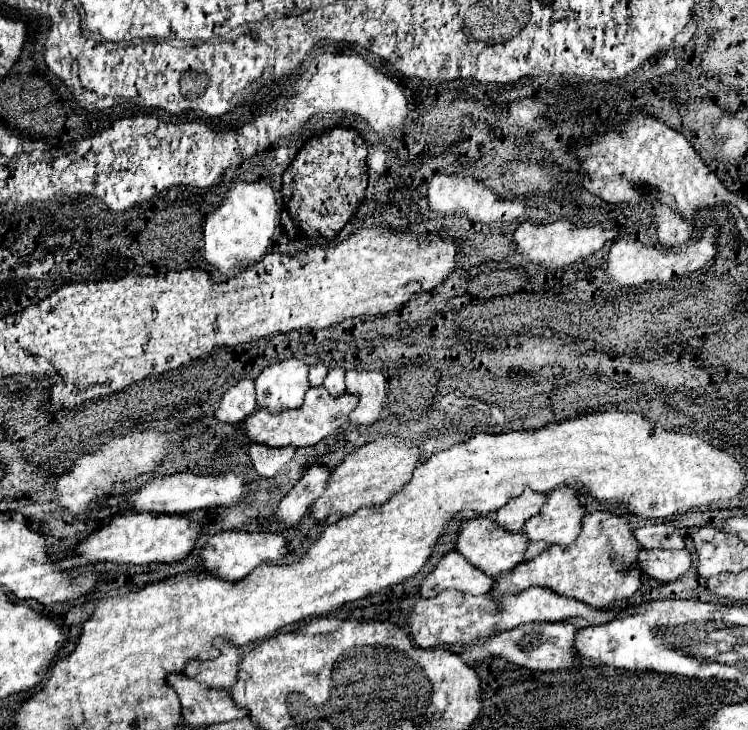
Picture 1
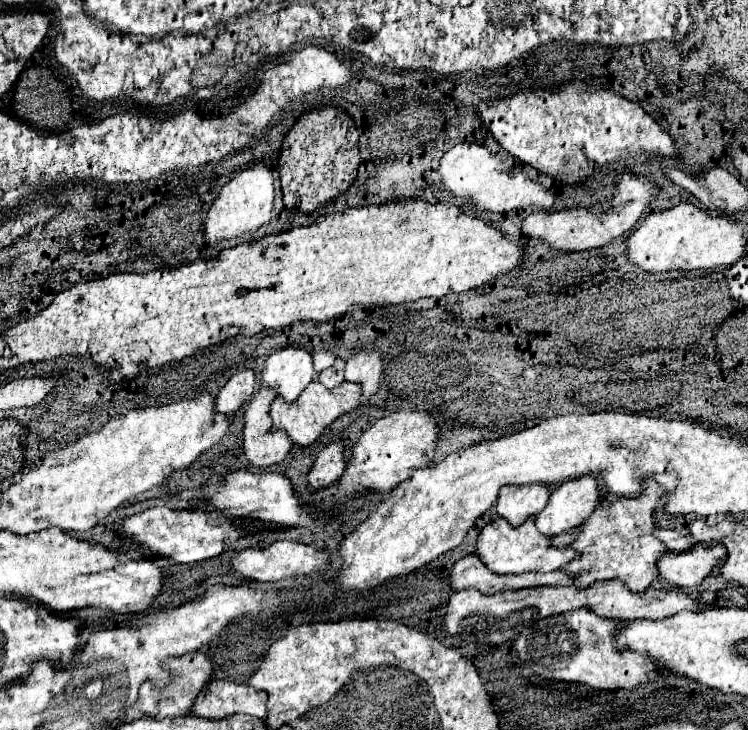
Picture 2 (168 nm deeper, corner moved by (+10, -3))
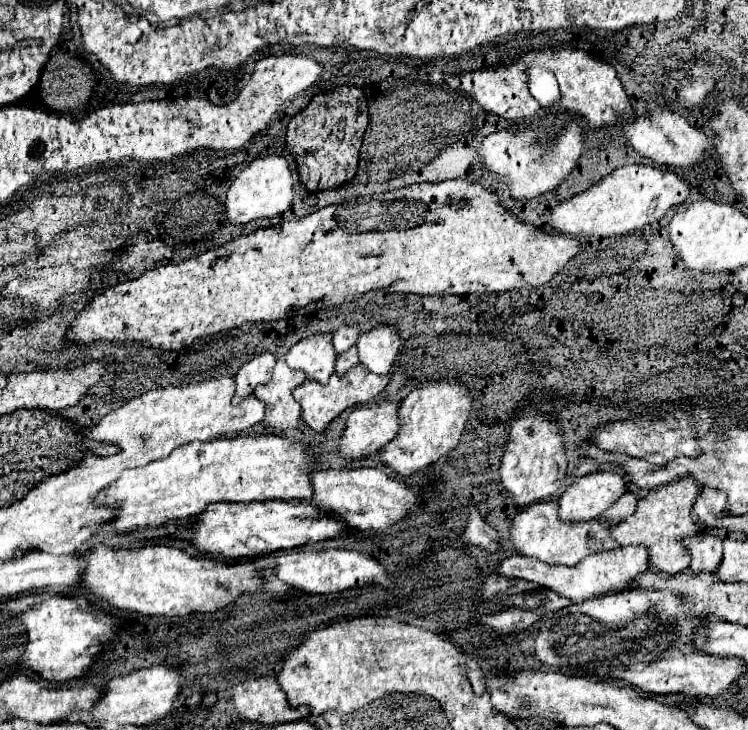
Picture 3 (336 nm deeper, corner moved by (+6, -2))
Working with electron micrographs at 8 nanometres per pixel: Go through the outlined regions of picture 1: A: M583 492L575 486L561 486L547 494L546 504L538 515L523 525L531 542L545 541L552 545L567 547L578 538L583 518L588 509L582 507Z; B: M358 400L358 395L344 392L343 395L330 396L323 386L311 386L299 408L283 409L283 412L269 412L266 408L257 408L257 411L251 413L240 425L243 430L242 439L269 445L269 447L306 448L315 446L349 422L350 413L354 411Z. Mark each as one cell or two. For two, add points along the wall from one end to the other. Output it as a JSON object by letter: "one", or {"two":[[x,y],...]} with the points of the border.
{"A":"one","B":"one"}

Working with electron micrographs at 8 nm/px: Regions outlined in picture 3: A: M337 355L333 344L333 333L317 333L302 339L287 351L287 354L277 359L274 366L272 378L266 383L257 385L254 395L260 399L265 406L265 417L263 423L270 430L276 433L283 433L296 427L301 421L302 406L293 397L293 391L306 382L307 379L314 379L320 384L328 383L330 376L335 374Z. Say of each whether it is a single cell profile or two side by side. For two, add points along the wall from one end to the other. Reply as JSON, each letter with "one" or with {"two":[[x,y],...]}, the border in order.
{"A":{"two":[[285,356],[285,362],[292,368],[301,369],[307,378]]}}

